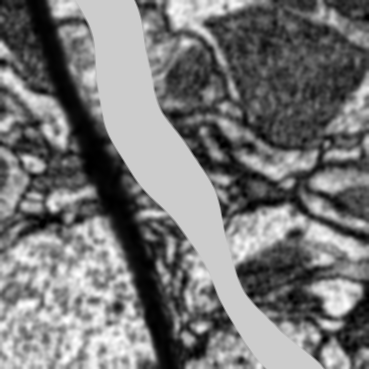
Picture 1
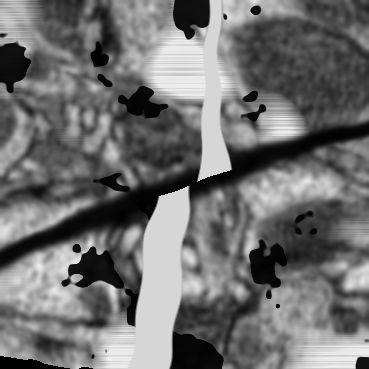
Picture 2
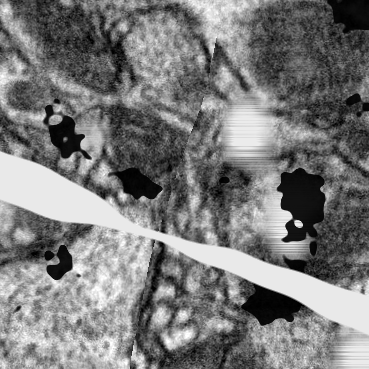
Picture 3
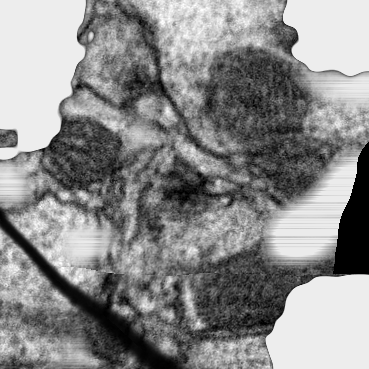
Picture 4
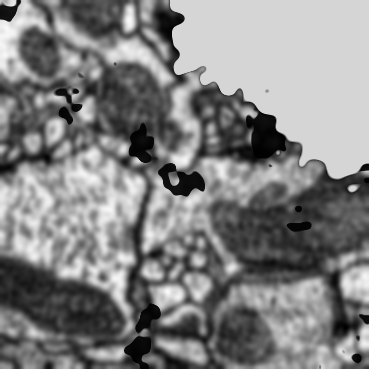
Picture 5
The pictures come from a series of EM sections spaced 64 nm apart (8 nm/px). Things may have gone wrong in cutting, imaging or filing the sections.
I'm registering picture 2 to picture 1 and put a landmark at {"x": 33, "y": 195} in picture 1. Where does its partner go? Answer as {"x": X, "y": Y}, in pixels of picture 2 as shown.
{"x": 23, "y": 164}

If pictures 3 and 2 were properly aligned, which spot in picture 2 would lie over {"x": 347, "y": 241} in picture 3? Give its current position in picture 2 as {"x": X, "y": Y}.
{"x": 352, "y": 224}

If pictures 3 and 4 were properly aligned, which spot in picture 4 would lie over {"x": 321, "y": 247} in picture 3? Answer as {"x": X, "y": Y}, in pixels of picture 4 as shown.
{"x": 279, "y": 288}

